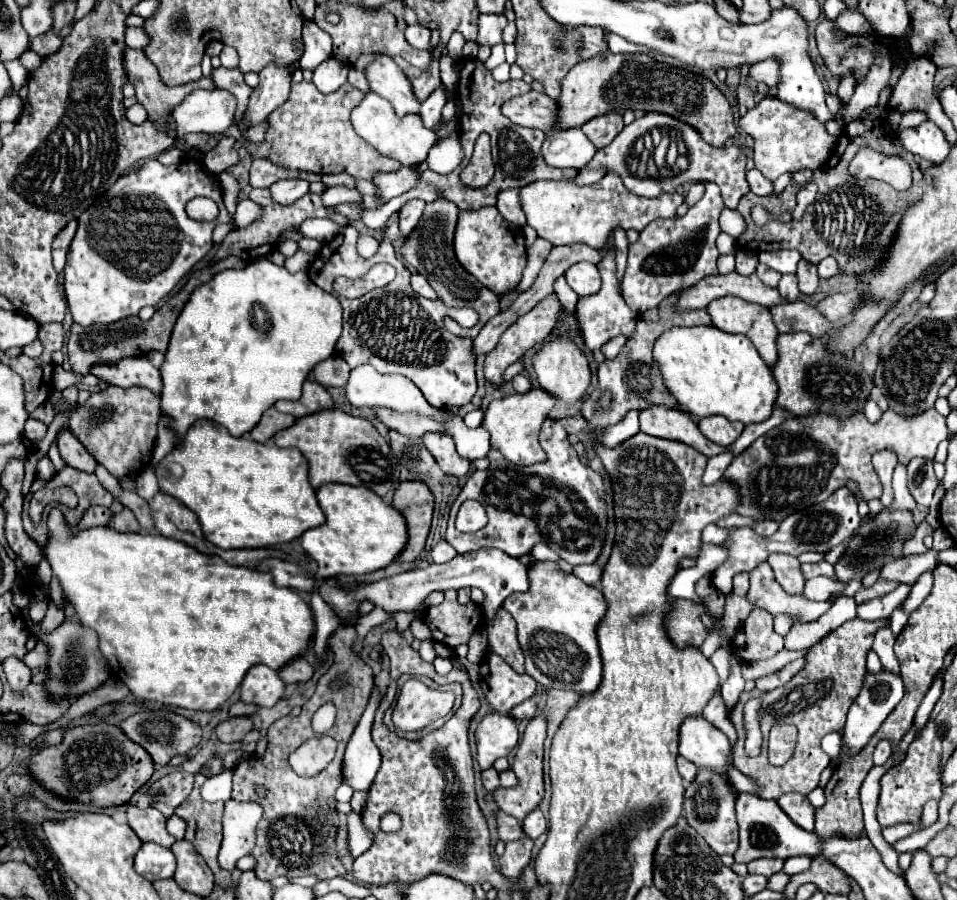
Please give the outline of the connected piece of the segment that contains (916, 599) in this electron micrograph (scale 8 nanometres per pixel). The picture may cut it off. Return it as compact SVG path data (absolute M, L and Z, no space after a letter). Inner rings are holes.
M933 569L925 571L925 573L919 577L919 581L915 583L911 595L909 595L909 597L905 599L905 603L903 603L905 611L909 613L911 609L917 609L917 607L923 603L923 599L929 595L931 587L933 587Z

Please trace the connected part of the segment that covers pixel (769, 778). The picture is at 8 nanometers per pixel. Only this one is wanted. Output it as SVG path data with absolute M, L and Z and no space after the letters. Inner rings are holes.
M861 619L847 621L845 625L831 631L827 637L823 637L823 641L807 653L807 657L805 657L807 665L801 673L797 673L781 689L761 693L761 699L763 699L763 709L761 709L763 749L761 749L761 755L757 755L757 757L747 757L743 751L741 717L743 717L745 701L749 697L759 697L759 693L757 693L757 689L753 689L749 693L747 691L741 693L737 705L727 715L727 719L733 723L733 727L737 731L737 741L733 745L733 765L743 775L747 775L749 779L753 779L757 783L757 787L759 787L757 797L777 801L783 793L797 791L801 795L807 795L817 787L821 771L831 763L831 757L821 749L821 739L829 731L843 731L847 711L849 711L851 703L855 701L855 697L859 695L859 689L863 687L863 677L867 675L865 659L867 659L871 645L873 645L873 637L881 629L881 625L889 625L889 619L881 619L881 621L873 621L873 623L861 621ZM775 723L791 723L799 731L797 747L795 747L791 759L783 767L773 767L767 761L765 739L769 735L771 725L775 725Z

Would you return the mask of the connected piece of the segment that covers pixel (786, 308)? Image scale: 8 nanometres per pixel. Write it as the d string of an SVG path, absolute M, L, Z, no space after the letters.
M793 301L785 305L777 305L771 309L773 321L779 329L779 333L793 333L793 331L805 331L811 337L827 337L831 331L831 323L819 313L813 305L803 301Z

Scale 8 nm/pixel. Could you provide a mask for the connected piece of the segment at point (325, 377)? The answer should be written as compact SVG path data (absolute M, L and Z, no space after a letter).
M333 355L333 357L325 359L325 361L321 361L313 369L315 381L321 383L323 387L345 387L349 373L351 373L349 365L339 355Z

